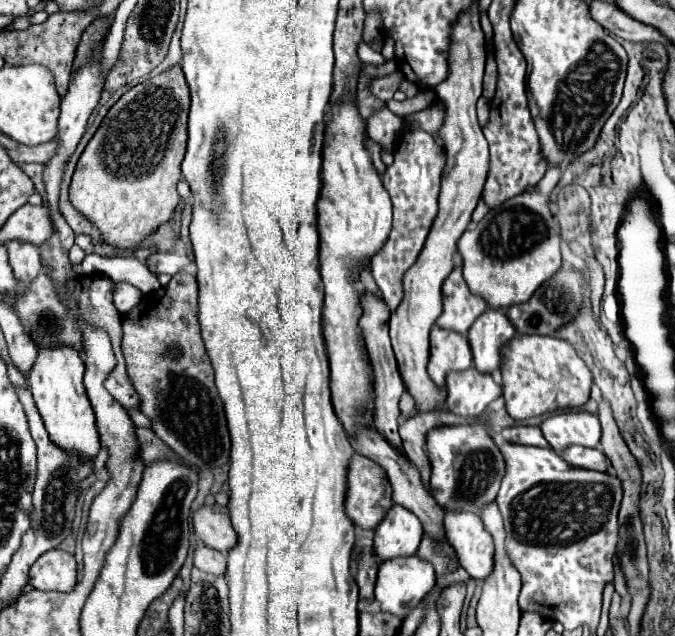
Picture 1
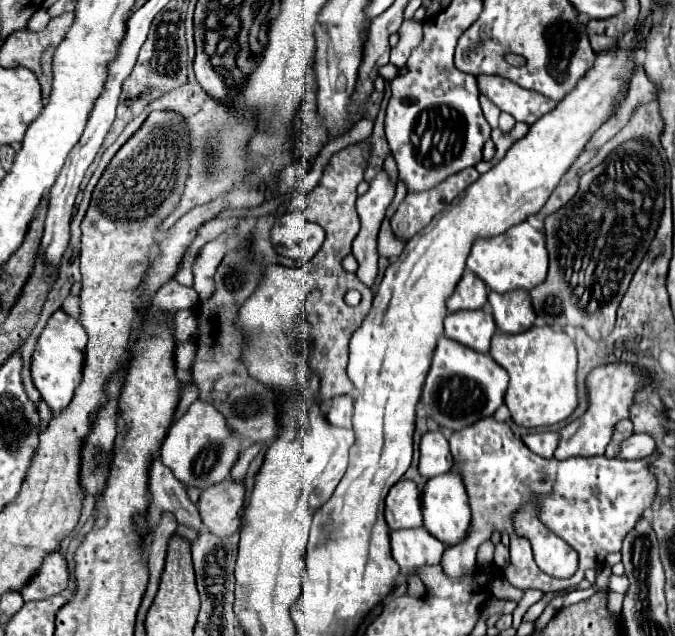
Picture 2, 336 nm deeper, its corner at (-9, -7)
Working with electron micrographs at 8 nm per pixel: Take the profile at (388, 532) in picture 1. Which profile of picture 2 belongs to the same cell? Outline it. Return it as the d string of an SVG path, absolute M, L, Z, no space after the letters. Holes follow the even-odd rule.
M400 479L386 495L386 523L390 529L422 525L422 499L414 481Z

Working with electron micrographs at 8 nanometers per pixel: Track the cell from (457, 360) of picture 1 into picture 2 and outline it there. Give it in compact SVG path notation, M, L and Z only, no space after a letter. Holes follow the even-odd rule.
M490 309L482 311L458 311L448 313L444 319L444 335L472 347L480 353L488 353L490 339L496 333L496 323Z

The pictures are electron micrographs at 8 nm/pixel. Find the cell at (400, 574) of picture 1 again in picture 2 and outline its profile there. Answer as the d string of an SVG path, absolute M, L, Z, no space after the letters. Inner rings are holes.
M424 527L390 531L392 557L400 565L400 579L418 573L420 565L436 565L442 559L446 545L430 535Z

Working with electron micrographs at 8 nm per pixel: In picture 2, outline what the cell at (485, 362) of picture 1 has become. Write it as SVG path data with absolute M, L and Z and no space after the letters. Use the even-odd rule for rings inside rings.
M490 291L488 303L496 327L504 333L520 333L534 325L536 315L528 291L508 291L508 295L496 295L496 291Z

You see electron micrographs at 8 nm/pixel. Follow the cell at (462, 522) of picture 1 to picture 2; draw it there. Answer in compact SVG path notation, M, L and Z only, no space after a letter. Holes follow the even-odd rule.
M448 471L436 477L430 477L422 491L422 515L424 515L424 527L442 543L446 545L458 545L466 539L470 529L470 505L468 495L464 491L464 483L460 475Z

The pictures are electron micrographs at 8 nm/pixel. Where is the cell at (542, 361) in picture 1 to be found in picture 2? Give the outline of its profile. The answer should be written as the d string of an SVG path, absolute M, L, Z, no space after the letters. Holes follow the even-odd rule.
M548 325L530 327L516 335L504 335L498 331L492 337L490 357L510 375L504 403L516 425L528 429L550 427L576 409L576 347L572 337L564 331L554 331Z

